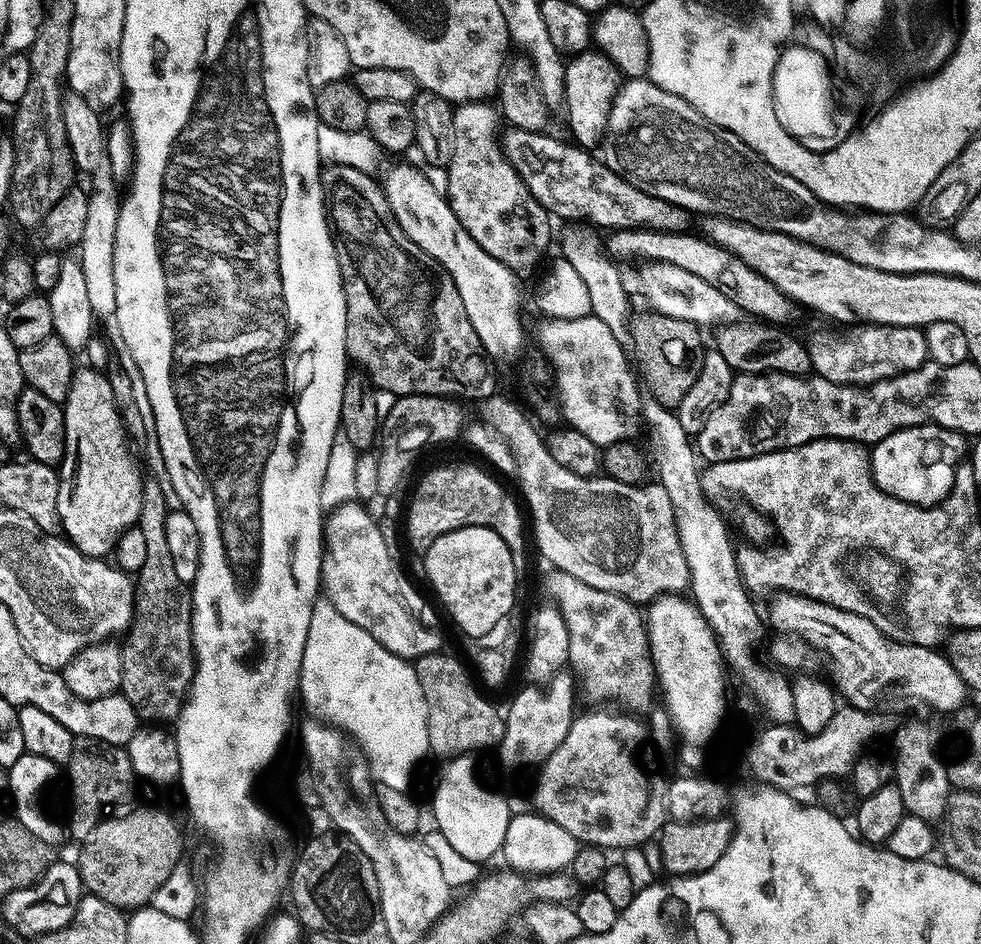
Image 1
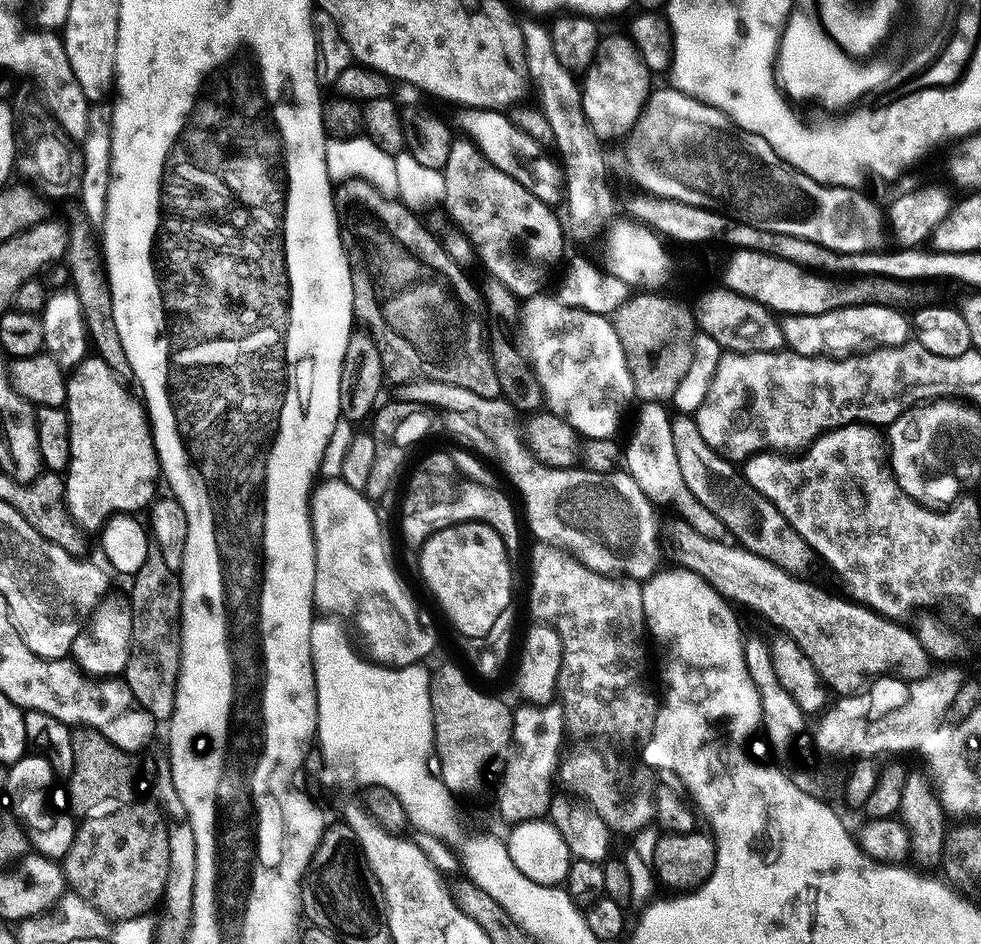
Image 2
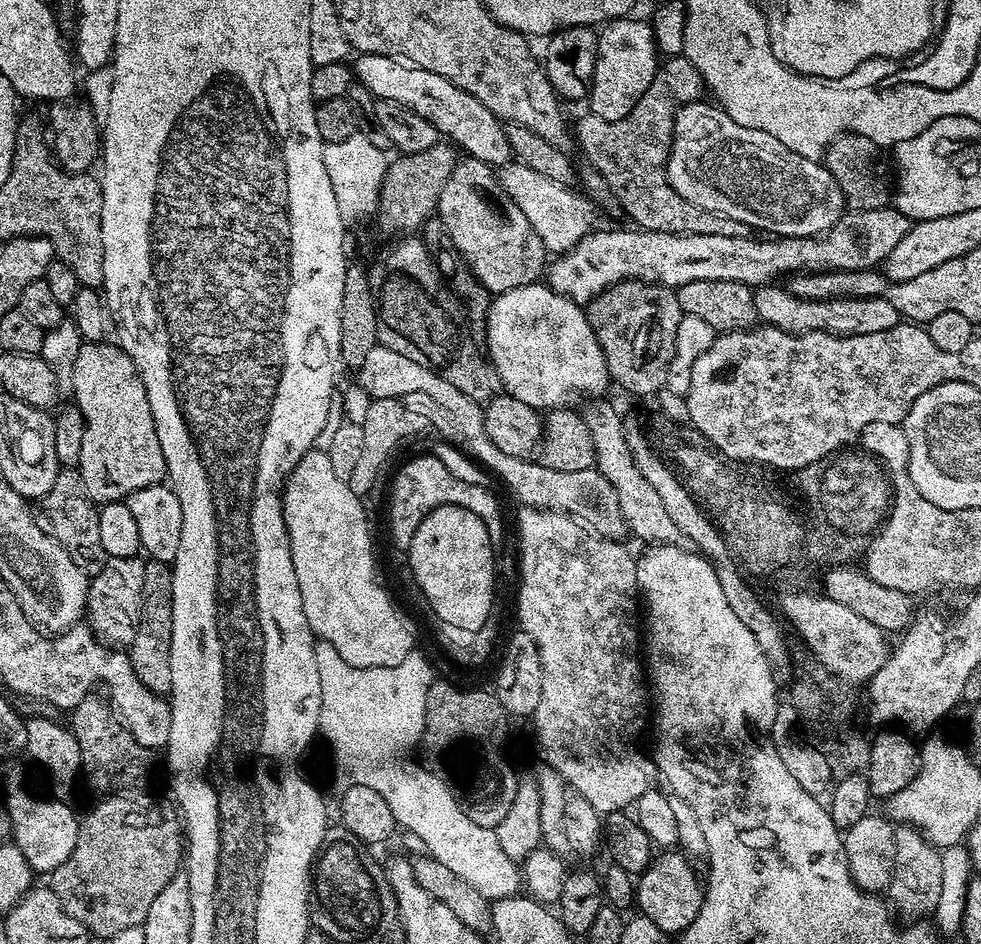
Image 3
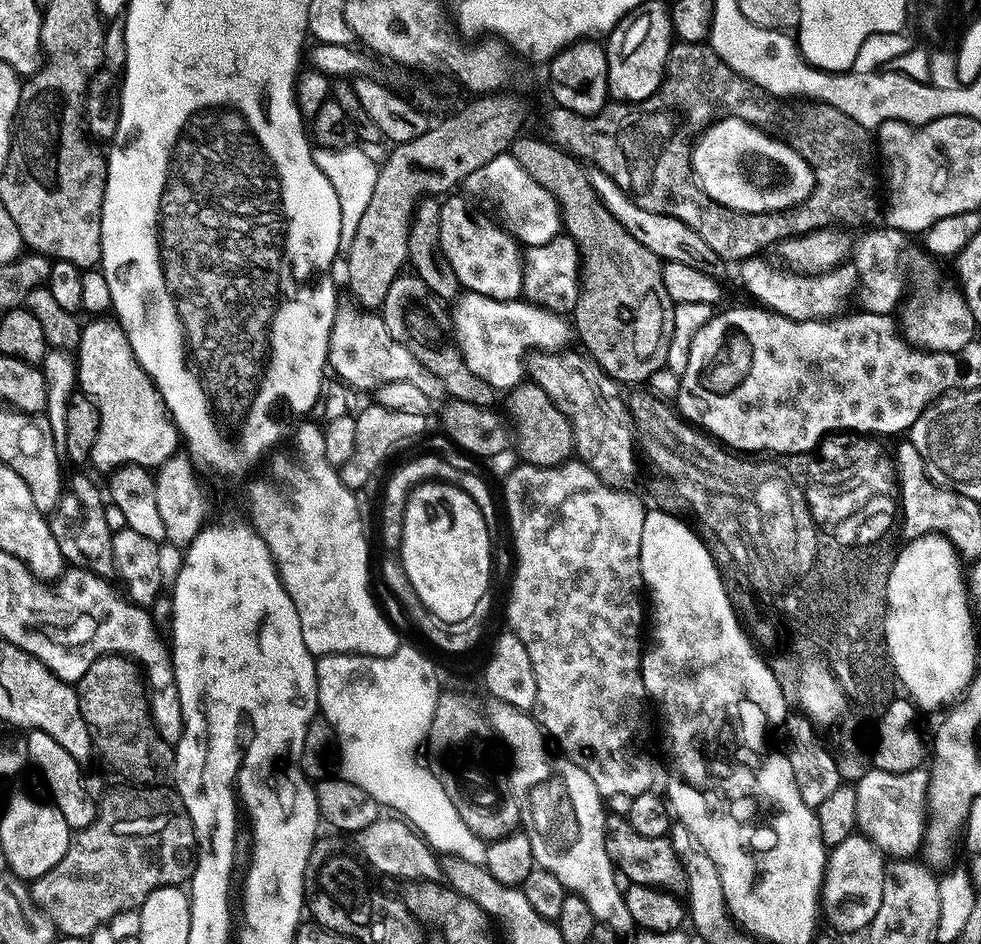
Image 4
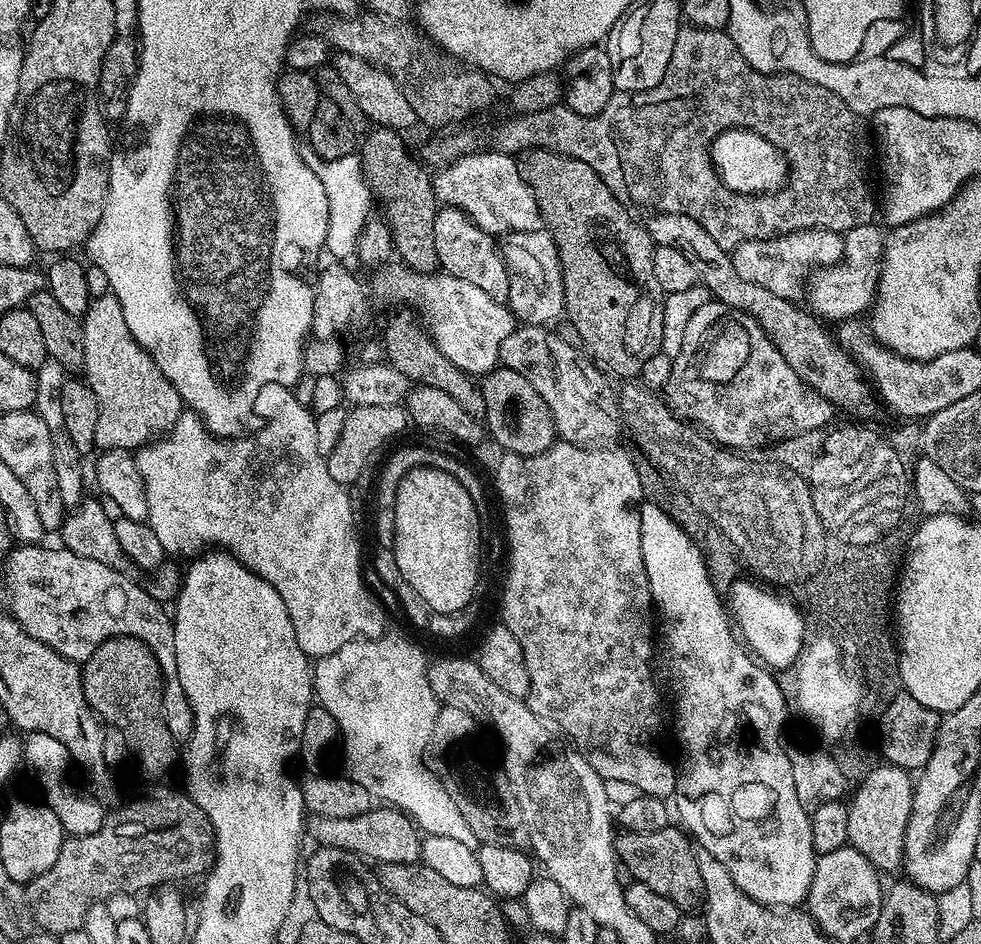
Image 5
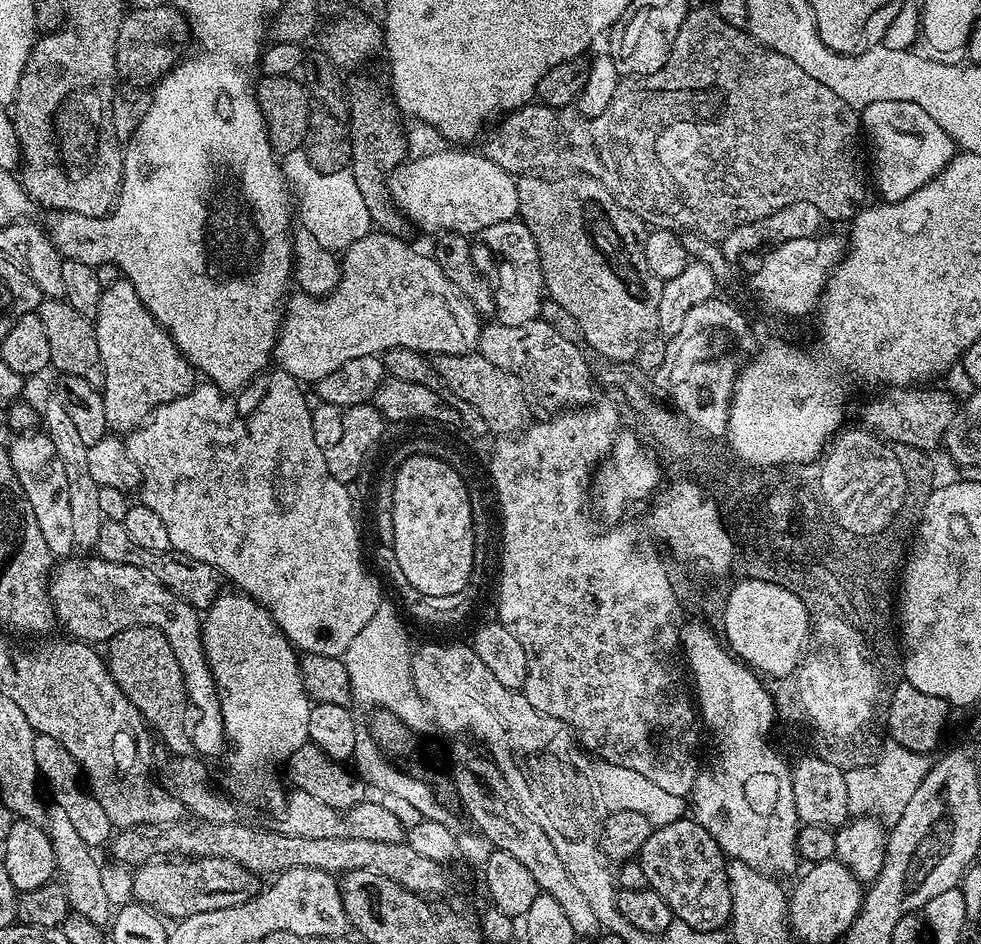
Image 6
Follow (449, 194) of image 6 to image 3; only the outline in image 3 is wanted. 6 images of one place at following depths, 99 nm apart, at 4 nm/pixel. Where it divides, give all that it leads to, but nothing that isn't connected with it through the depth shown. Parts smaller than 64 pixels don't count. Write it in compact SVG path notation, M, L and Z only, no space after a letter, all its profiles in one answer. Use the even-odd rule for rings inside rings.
M509 162L503 165L503 167L499 169L498 179L501 188L504 189L504 195L514 202L514 206L518 206L518 210L522 210L522 214L526 214L526 222L530 222L530 226L534 226L534 234L538 234L538 238L542 238L545 253L559 254L568 252L579 240L593 231L593 201L584 194L575 196L575 194L564 185L567 183L546 178L546 174L538 174L538 170L530 170L525 164L519 162Z

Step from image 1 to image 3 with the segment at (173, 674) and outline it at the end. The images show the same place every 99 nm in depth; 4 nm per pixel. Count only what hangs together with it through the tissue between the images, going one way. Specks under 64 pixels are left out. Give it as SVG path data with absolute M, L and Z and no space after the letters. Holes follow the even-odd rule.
M149 559L144 565L142 582L142 610L136 633L127 654L132 659L132 672L138 674L143 686L157 694L172 691L170 670L170 642L172 641L172 591L174 582L169 565Z

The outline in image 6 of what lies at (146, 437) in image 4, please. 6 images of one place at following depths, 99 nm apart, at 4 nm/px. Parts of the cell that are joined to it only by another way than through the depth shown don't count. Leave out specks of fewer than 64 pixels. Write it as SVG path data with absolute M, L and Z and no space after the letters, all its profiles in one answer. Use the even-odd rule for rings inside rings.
M117 278L105 287L94 323L104 367L106 422L113 433L135 432L161 404L182 398L196 387L196 369L180 353L167 328L146 310L130 281Z

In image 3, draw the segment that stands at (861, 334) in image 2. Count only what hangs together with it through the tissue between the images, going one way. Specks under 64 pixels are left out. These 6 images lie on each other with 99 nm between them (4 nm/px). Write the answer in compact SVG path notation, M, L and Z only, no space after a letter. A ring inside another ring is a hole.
M761 286L755 289L754 304L757 317L765 325L797 334L830 332L838 337L878 334L878 330L890 330L902 320L898 310L894 310L894 306L882 298L855 296L846 300L800 300L784 286Z

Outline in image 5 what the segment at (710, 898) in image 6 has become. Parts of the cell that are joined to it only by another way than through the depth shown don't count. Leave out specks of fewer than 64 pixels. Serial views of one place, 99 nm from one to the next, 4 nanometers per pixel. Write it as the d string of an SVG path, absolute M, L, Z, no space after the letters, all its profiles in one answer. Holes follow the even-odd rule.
M675 827L653 832L621 831L614 840L616 858L626 864L636 882L650 886L650 890L662 894L662 898L670 898L670 902L674 902L681 910L699 909L702 904L702 885L694 844L679 827Z

